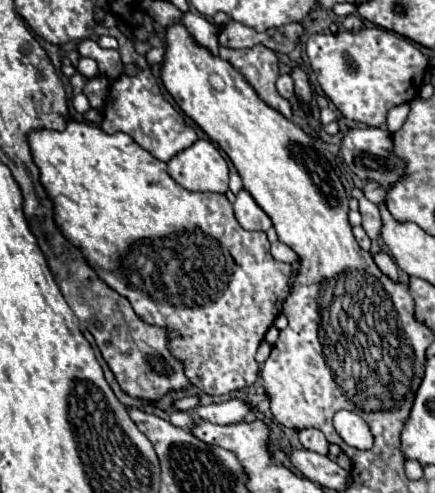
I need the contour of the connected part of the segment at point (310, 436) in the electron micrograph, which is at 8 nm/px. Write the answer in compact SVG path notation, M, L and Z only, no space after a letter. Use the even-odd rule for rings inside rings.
M304 429L304 431L298 433L298 437L300 437L300 443L302 443L304 449L320 453L320 455L328 455L328 441L326 441L322 431L318 431L318 429Z

